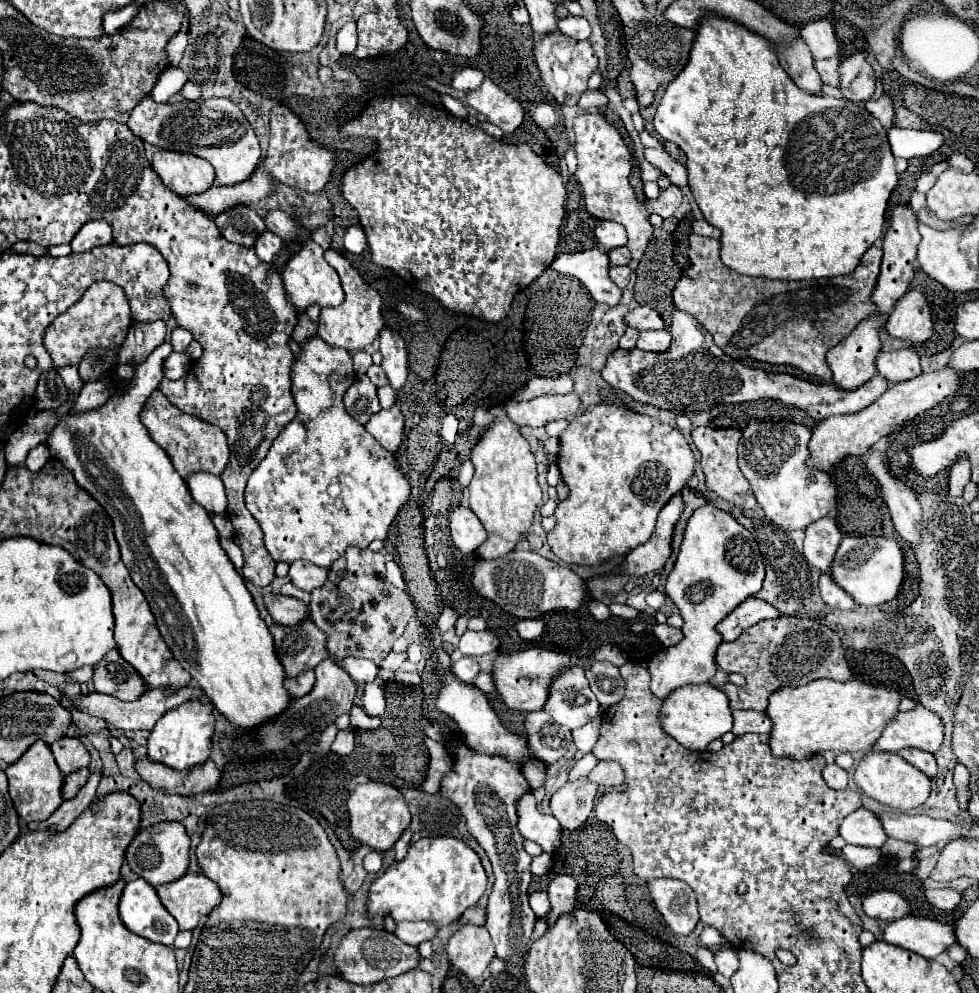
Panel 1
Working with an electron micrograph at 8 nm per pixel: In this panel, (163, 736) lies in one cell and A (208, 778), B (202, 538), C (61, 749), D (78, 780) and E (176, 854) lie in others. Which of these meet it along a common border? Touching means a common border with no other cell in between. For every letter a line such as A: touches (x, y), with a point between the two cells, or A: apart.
A: touches (175, 768)
B: touches (212, 704)
C: apart
D: apart
E: apart

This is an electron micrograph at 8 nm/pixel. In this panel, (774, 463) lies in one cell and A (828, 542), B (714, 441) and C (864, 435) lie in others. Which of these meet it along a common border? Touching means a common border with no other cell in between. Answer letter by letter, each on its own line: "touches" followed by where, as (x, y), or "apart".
A: touches (818, 519)
B: touches (741, 470)
C: touches (807, 458)

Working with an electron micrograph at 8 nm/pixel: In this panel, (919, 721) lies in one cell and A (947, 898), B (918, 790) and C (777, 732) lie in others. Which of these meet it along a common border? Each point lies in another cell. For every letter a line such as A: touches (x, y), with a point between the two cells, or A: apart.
A: apart
B: touches (884, 751)
C: touches (883, 730)

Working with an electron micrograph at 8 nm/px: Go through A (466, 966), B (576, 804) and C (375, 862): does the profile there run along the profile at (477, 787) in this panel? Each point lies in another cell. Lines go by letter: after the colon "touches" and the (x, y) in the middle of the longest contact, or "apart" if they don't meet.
A: touches (490, 938)
B: apart
C: apart

